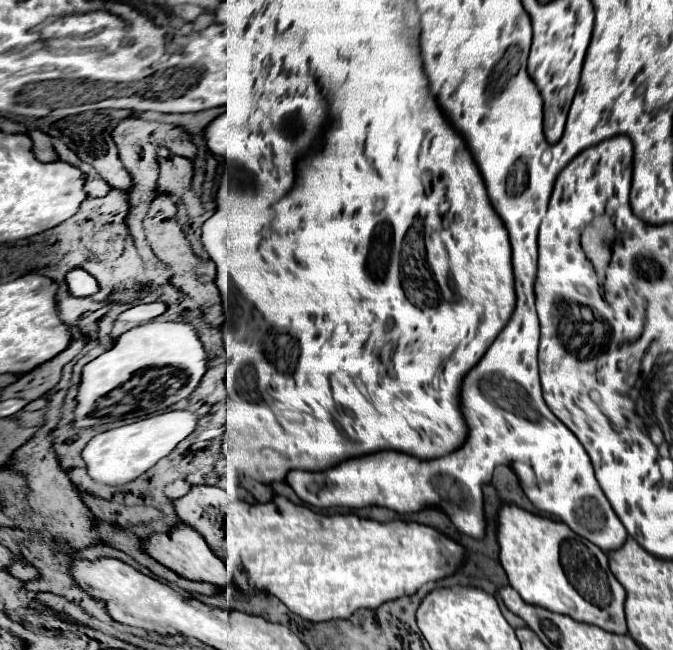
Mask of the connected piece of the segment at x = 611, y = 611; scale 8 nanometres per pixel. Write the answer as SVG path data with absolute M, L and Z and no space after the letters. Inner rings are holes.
M507 504L499 510L497 540L501 548L501 566L507 572L509 584L527 604L547 608L555 614L567 614L577 622L595 624L613 634L627 634L627 594L609 570L607 554L579 538L565 522L535 516L519 506Z

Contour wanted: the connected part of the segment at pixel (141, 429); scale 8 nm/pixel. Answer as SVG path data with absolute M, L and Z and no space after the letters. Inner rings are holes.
M175 410L165 414L155 414L145 420L97 434L83 450L83 460L89 476L105 486L123 488L125 484L137 480L161 458L165 458L183 438L187 438L197 426L197 416L189 410Z

